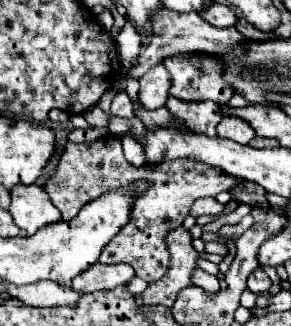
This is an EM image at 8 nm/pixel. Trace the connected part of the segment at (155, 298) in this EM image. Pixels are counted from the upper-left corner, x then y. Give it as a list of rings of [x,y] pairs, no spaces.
[[[176,227],[166,235],[166,245],[170,251],[170,263],[168,263],[168,273],[156,281],[150,283],[142,297],[144,305],[164,305],[172,307],[176,301],[176,295],[192,285],[190,277],[198,261],[198,251],[192,247],[192,237],[186,227]]]

